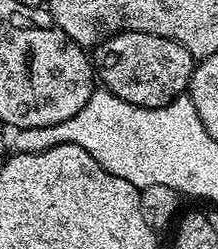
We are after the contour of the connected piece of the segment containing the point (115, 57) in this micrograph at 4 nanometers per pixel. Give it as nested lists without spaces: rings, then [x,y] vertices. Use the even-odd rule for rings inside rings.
[[[123,31],[103,39],[94,48],[94,71],[99,82],[122,101],[139,107],[165,107],[188,90],[194,60],[178,41],[158,37],[154,33]]]

